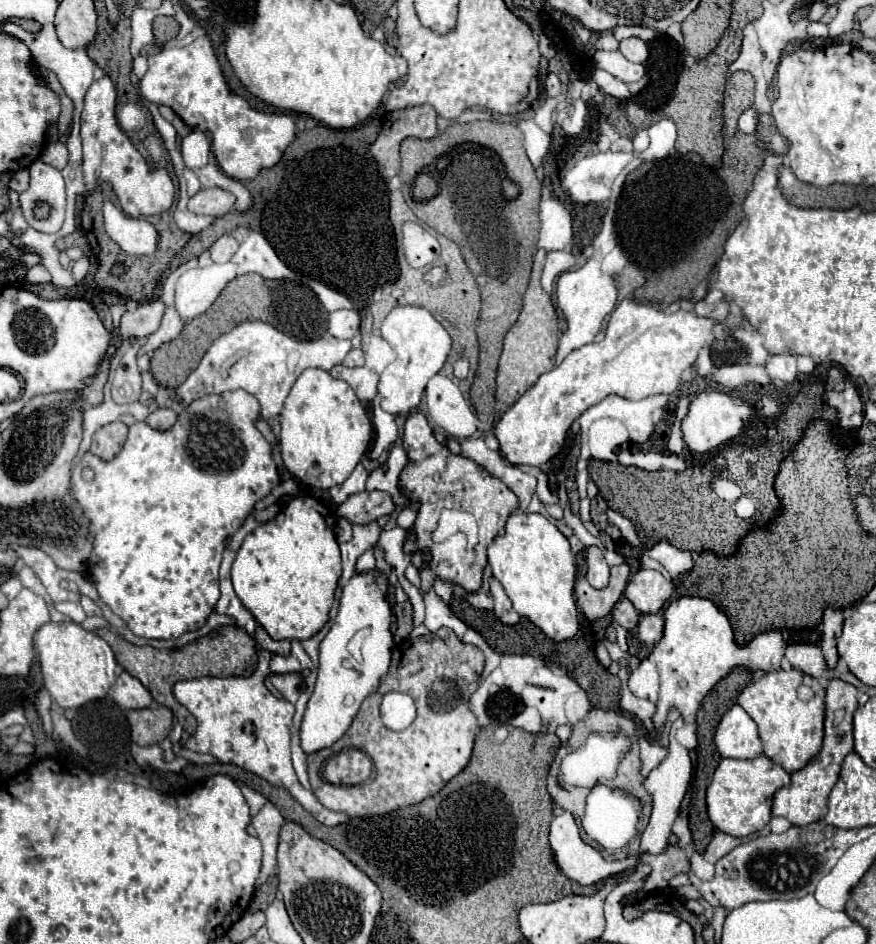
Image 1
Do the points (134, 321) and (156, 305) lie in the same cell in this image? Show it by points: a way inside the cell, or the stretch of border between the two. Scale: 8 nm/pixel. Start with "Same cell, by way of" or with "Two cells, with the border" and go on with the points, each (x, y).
Same cell, by way of (149, 321)

